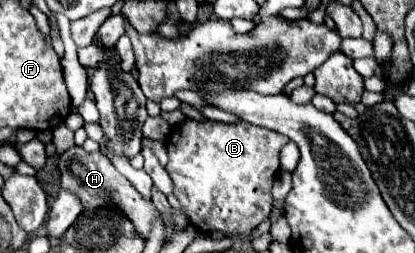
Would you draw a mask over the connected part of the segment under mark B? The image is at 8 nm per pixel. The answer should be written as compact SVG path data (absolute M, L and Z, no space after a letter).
M192 121L180 123L168 135L166 147L170 163L166 171L174 181L176 199L188 209L192 225L202 233L232 233L232 231L250 231L262 223L272 209L272 183L274 175L280 169L280 149L288 143L284 135L278 135L270 129L238 121L238 123L218 123L218 121Z

